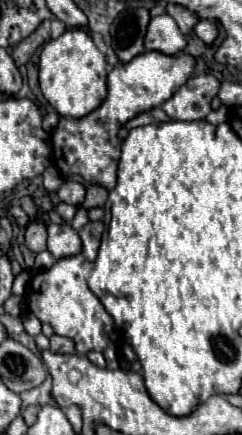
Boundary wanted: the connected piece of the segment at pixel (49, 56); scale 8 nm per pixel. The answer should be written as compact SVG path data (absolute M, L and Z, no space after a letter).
M69 28L55 40L49 40L41 50L39 84L47 102L61 114L81 118L95 110L107 94L107 64L95 42L83 28Z

